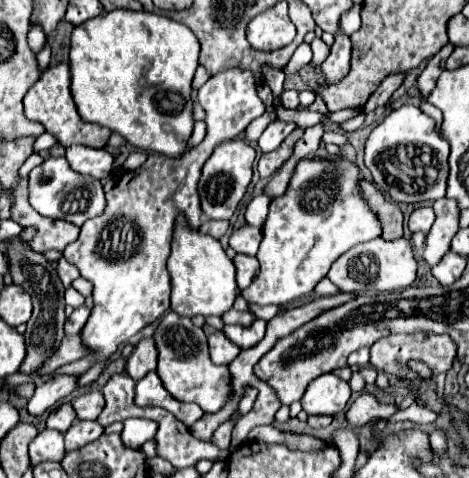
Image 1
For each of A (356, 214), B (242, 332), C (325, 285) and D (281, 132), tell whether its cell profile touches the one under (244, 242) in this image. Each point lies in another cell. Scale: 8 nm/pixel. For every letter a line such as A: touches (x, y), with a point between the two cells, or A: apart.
A: touches (260, 242)
B: apart
C: apart
D: apart

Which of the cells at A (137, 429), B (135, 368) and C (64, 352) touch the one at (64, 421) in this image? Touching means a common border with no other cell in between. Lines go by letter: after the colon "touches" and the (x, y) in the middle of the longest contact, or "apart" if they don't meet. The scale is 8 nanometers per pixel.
A: apart
B: apart
C: apart

